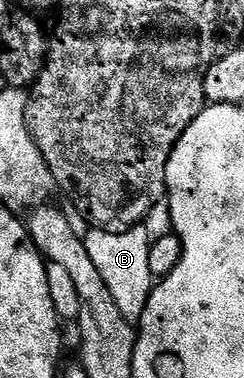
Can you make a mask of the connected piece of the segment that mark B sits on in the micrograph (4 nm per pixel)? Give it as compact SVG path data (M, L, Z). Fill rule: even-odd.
M132 225L127 229L92 229L89 235L83 236L86 253L90 253L90 261L98 265L98 273L102 273L102 281L106 281L106 289L118 301L118 309L129 321L139 321L148 304L148 298L154 286L154 276L150 273L150 249L146 229L142 225Z

